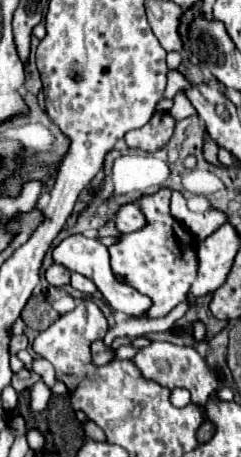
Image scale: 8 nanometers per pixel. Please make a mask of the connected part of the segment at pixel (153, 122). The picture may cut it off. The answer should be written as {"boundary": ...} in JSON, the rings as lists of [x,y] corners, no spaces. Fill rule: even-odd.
{"boundary":[[[157,110],[145,126],[125,134],[125,144],[129,148],[155,152],[155,150],[163,148],[171,140],[175,124],[177,124],[177,120],[171,116],[171,112]]]}

